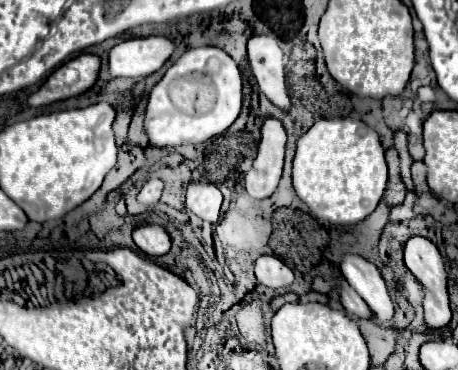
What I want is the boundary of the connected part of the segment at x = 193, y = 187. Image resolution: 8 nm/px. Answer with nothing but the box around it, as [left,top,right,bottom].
[185,184,223,224]

